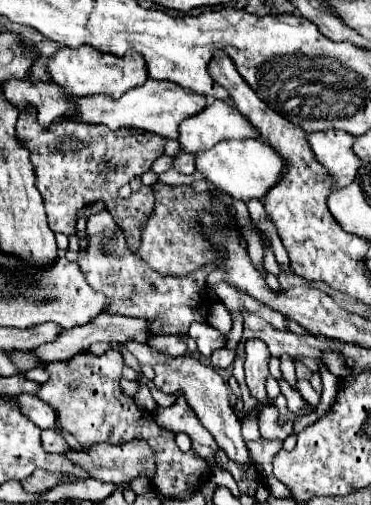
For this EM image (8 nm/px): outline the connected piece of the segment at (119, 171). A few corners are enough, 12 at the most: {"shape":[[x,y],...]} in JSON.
{"shape":[[67,117],[17,121],[53,233],[101,201],[133,253],[153,193],[117,195],[163,137]]}

